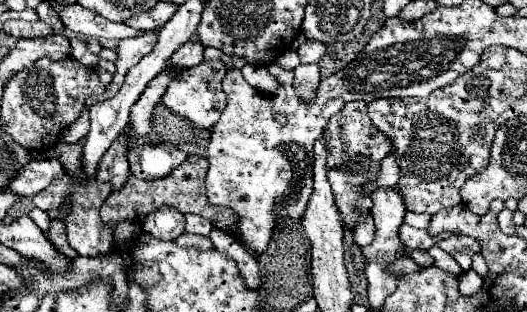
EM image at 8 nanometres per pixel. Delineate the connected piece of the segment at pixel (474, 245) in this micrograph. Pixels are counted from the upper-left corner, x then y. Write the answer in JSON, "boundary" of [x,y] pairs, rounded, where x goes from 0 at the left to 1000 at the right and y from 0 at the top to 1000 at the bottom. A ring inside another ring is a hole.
{"boundary":[[[880,753],[854,760],[850,772],[839,772],[831,792],[843,798],[846,811],[854,811],[880,869],[892,862],[896,817],[911,804],[911,779],[903,766]]]}

